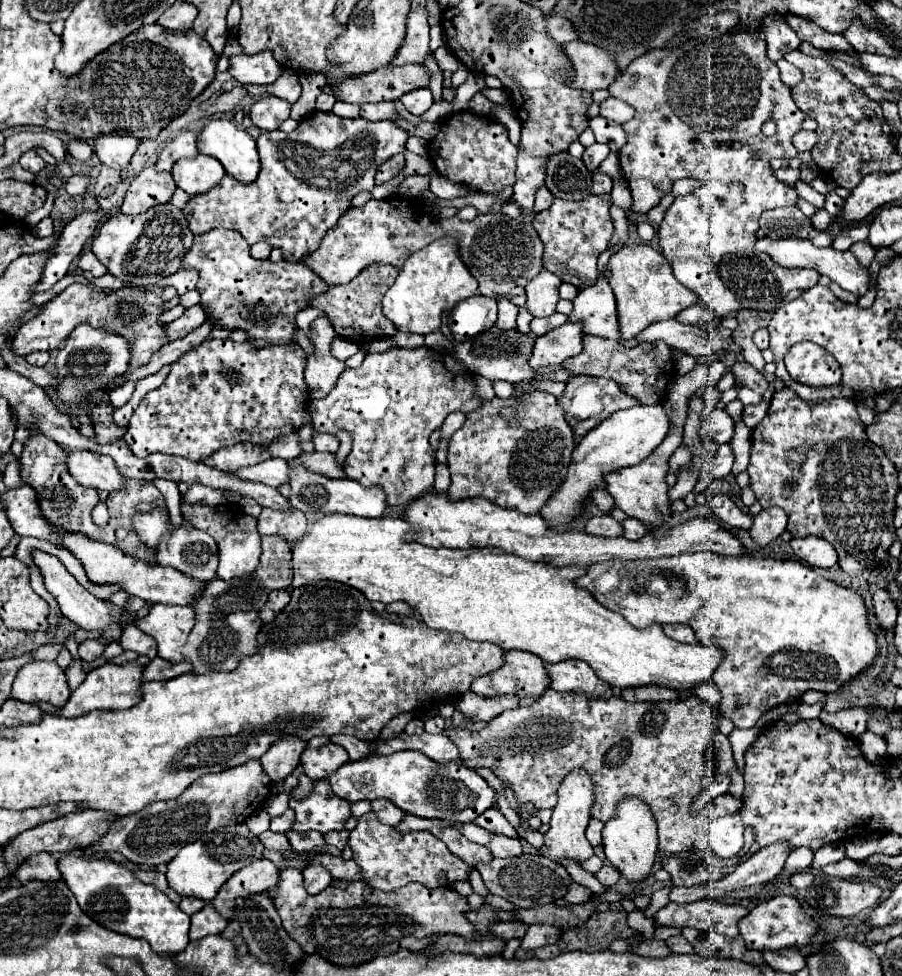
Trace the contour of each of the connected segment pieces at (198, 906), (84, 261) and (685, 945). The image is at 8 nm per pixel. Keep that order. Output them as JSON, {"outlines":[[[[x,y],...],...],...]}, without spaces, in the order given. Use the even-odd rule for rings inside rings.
{"outlines":[[[[183,897],[181,903],[179,903],[179,907],[187,915],[193,915],[193,913],[197,913],[197,911],[201,911],[205,907],[205,901],[203,899],[195,899],[195,897]]],[[[91,251],[79,255],[79,269],[81,271],[89,271],[93,277],[101,277],[101,275],[107,273],[105,265],[101,265],[101,261]]],[[[675,935],[675,937],[669,937],[667,941],[667,947],[673,951],[673,953],[693,953],[693,947],[687,939],[683,939],[683,935]]]]}

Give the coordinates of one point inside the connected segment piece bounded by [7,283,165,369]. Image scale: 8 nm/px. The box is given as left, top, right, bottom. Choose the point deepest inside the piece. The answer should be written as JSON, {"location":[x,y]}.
{"location":[133,314]}

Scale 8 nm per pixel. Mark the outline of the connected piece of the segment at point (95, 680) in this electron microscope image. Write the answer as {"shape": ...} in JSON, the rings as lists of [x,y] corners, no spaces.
{"shape":[[[137,661],[131,663],[123,663],[123,665],[115,665],[115,663],[105,663],[97,669],[93,669],[87,679],[71,693],[69,701],[65,703],[63,709],[53,707],[49,703],[37,703],[41,707],[41,711],[45,713],[61,713],[65,717],[79,717],[85,715],[89,711],[117,711],[117,709],[129,709],[135,703],[139,703],[139,699],[143,697],[141,693],[141,685],[143,685],[143,665],[139,665]]]}

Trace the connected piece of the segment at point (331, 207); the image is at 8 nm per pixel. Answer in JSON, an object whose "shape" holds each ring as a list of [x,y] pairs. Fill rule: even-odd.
{"shape":[[[311,113],[289,135],[267,131],[257,139],[261,171],[249,185],[225,175],[211,191],[193,195],[183,207],[193,235],[215,227],[239,231],[249,245],[267,241],[283,251],[283,259],[301,261],[313,253],[323,235],[351,207],[351,199],[375,187],[375,169],[393,155],[405,153],[409,133],[393,121],[369,123],[363,117],[343,119],[335,113]]]}

